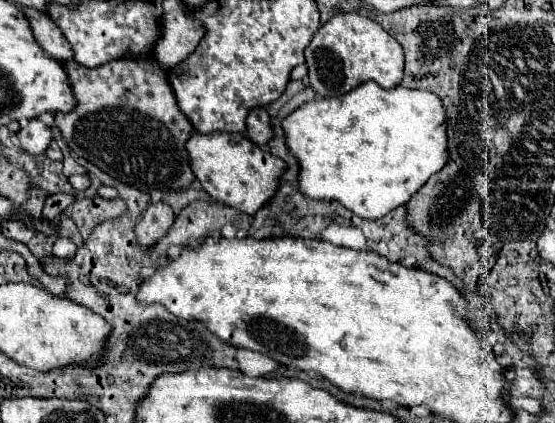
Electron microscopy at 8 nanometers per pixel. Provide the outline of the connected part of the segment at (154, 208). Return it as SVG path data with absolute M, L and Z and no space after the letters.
M151 203L143 215L143 219L139 221L139 225L135 227L135 237L137 237L137 245L147 249L159 243L161 237L165 237L167 229L173 223L173 211L169 205L165 203Z

